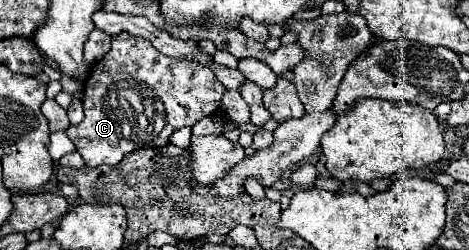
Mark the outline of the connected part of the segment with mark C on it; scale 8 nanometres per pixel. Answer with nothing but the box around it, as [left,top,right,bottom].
[66,33,224,167]

